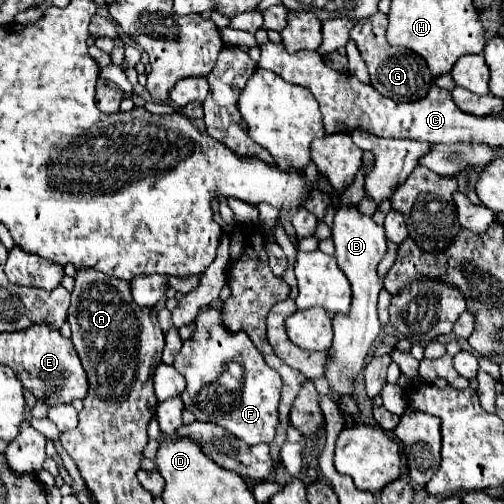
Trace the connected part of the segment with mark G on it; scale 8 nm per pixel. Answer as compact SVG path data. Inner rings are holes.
M378 12L366 22L356 22L350 32L350 38L356 42L370 70L370 84L386 98L396 100L396 102L410 102L410 100L422 98L430 90L432 78L430 78L424 58L420 58L416 52L408 48L394 48L386 42L386 14Z

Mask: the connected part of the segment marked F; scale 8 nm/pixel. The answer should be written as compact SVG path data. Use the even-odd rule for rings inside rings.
M200 308L196 320L196 330L192 338L182 344L180 354L174 360L174 368L186 378L186 390L182 392L182 402L200 422L216 422L228 432L244 440L248 446L270 444L278 426L278 406L282 380L276 370L272 370L260 350L252 344L246 332L230 332L218 308ZM230 362L242 366L242 378L234 378L228 372Z

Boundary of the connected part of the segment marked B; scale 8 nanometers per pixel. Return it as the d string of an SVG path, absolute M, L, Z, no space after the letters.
M354 206L340 208L336 212L334 226L332 226L332 240L336 246L338 266L344 270L344 274L348 276L350 286L352 286L352 308L350 308L348 316L344 316L344 318L336 316L332 322L334 342L330 348L330 362L328 362L326 378L332 384L336 394L352 394L352 390L354 390L352 382L364 364L370 344L376 340L376 336L382 328L378 322L378 314L376 314L378 292L382 288L382 282L376 276L376 264L388 252L388 244L384 238L384 228L374 224L374 220L370 216L362 216Z

